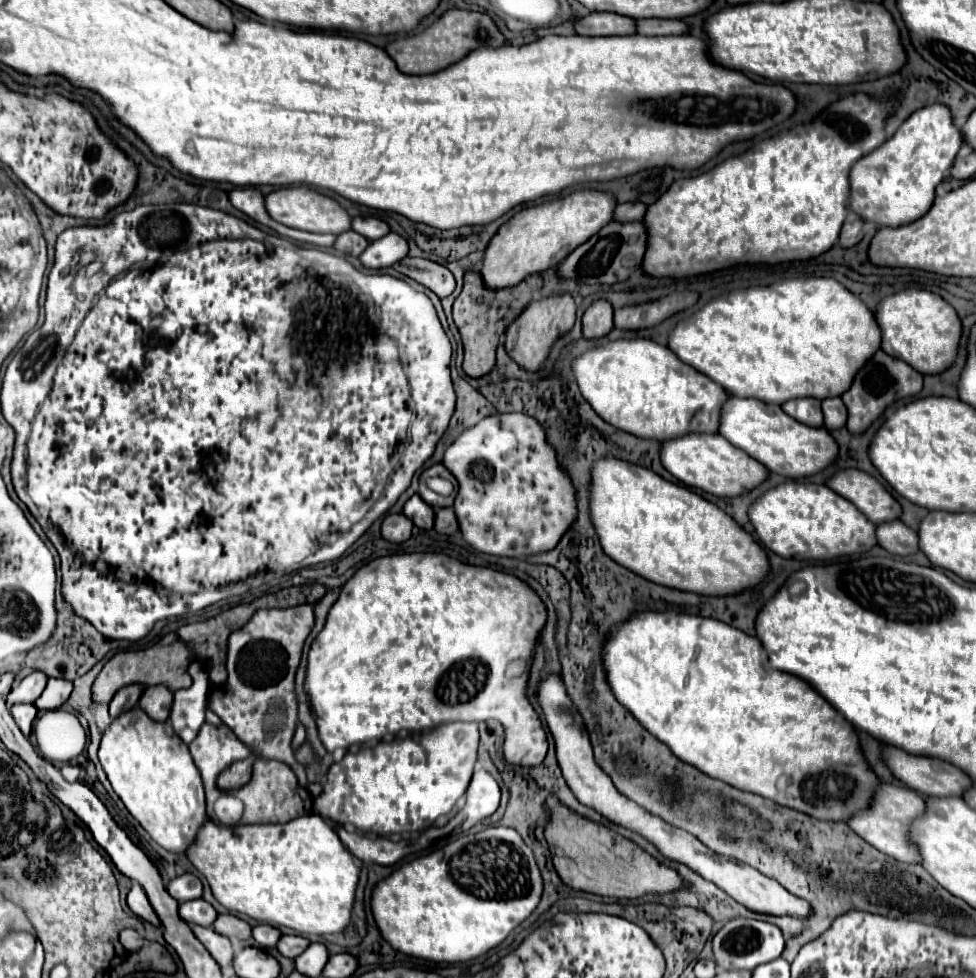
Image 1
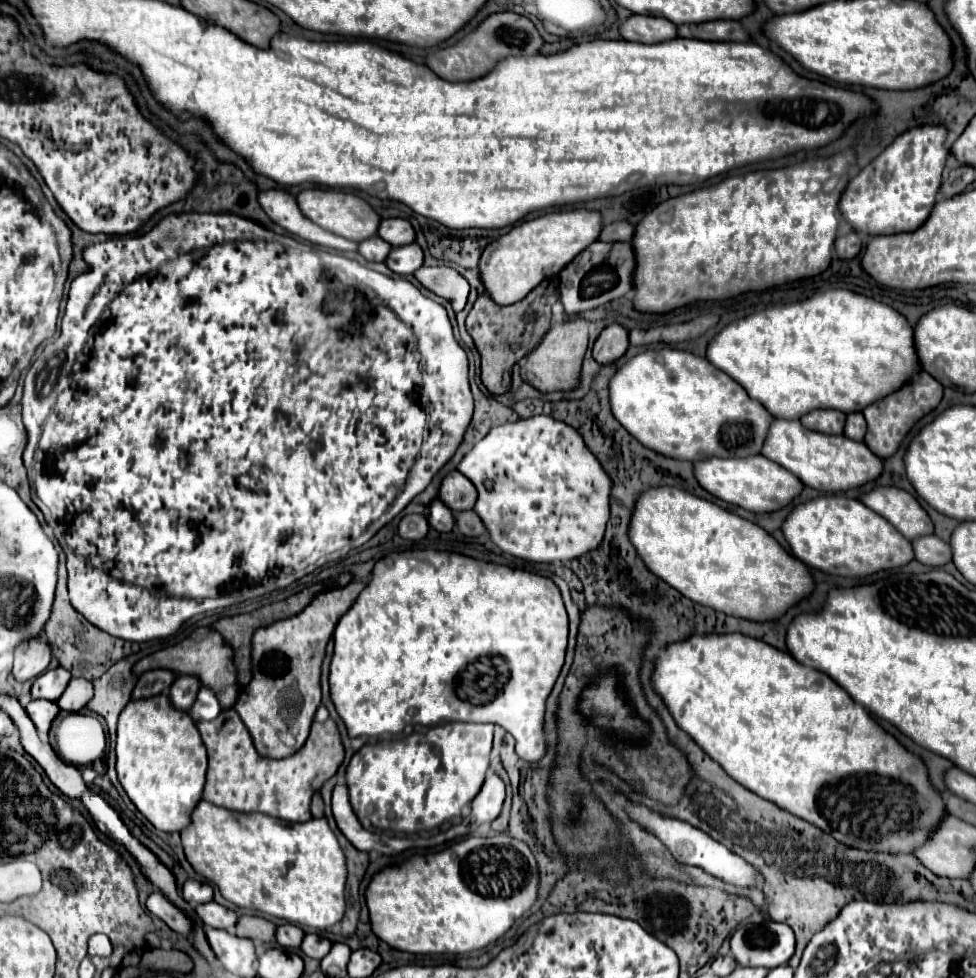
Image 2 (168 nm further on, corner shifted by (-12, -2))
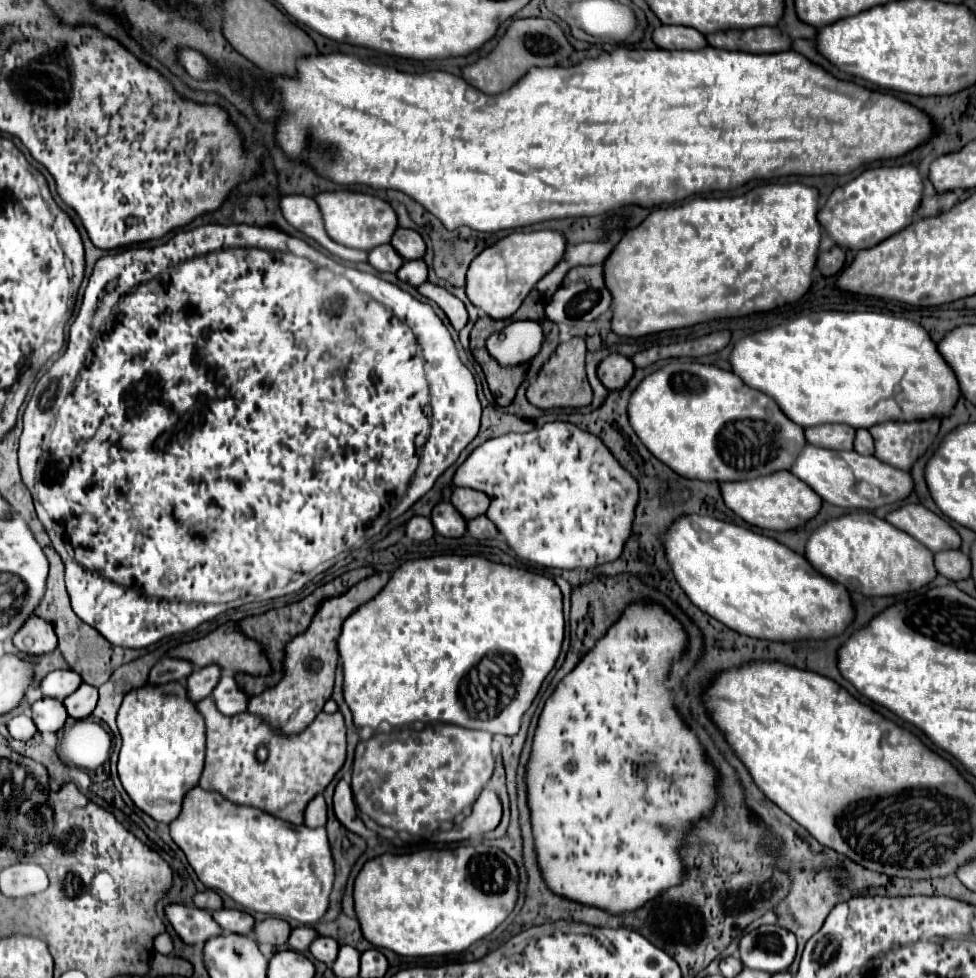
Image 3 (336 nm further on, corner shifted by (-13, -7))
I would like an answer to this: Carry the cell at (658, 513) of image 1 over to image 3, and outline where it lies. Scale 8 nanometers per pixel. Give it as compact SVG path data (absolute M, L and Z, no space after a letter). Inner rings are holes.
M697 514L677 518L661 538L673 574L691 602L739 634L771 642L827 640L843 634L855 618L849 590L843 584L825 578L807 562L805 556L793 552L773 538Z

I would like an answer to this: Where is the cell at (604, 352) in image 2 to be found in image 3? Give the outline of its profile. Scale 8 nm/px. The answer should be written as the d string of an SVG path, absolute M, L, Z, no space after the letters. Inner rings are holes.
M611 354L599 364L597 376L607 390L623 390L627 386L627 382L631 380L633 372L635 372L635 368L629 358L621 356L621 354Z

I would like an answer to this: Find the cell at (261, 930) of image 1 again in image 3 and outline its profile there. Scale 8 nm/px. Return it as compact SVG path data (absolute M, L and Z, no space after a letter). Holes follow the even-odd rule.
M299 926L299 928L295 928L291 932L289 946L293 950L297 950L297 952L305 952L311 946L311 942L315 940L315 936L319 936L319 934L317 934L317 930L313 926Z

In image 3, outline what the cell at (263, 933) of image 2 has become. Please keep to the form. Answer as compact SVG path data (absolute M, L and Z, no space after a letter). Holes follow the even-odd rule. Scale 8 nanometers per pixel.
M267 918L263 922L257 922L253 928L253 936L259 944L271 944L271 946L283 946L291 934L291 926L287 920L281 918Z

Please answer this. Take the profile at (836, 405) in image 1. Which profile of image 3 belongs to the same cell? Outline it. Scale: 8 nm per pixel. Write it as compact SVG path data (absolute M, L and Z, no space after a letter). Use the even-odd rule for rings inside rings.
M857 430L857 436L855 436L855 452L873 456L875 446L873 446L873 438L871 438L869 430Z

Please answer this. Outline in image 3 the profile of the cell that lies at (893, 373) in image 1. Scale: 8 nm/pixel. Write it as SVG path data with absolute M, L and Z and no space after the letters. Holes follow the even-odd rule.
M939 420L919 422L885 422L871 430L875 440L875 456L899 470L911 470L915 460L927 452L939 432Z

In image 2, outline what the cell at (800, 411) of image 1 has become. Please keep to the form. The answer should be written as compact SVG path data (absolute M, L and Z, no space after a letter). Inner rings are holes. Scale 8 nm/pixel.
M814 409L810 413L806 413L800 423L806 429L818 431L818 433L826 433L826 435L842 435L844 429L844 419L846 415L842 411L836 409Z

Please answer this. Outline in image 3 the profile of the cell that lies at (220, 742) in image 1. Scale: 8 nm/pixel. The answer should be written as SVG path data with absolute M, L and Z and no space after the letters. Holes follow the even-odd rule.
M211 696L199 700L197 710L205 716L207 724L207 758L199 786L215 790L235 804L261 808L285 822L303 824L307 802L327 788L345 762L345 720L341 712L319 712L307 730L287 738L287 734L273 732L255 714L219 714ZM261 744L269 748L265 762L257 762L255 758L255 750Z

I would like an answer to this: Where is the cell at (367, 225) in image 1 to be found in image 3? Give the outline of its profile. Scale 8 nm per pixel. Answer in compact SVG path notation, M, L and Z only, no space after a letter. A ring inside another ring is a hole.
M397 228L397 232L393 234L391 246L405 258L405 260L415 260L415 258L423 258L425 256L425 242L423 238L415 232L415 230L405 230L405 228Z

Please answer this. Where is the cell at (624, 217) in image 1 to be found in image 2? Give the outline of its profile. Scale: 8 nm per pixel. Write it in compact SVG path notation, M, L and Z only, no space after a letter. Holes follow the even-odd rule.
M614 221L602 229L600 241L608 241L608 243L630 241L632 235L634 235L634 225L630 221Z

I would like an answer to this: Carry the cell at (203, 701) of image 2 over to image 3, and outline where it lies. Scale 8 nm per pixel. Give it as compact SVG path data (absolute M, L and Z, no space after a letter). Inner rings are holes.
M225 670L221 674L221 680L215 686L211 696L213 696L219 712L223 712L227 716L233 716L233 714L239 714L239 712L247 712L249 696L237 686L231 670Z

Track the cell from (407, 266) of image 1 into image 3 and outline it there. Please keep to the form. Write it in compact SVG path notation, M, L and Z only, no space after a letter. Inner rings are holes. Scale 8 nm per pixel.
M431 282L421 284L417 290L419 290L421 296L425 296L425 298L437 302L437 306L447 314L451 326L453 326L457 332L467 324L467 310L465 310L463 302L457 300L453 294L449 294L447 290L443 290L443 288L439 288L439 286L431 284Z

